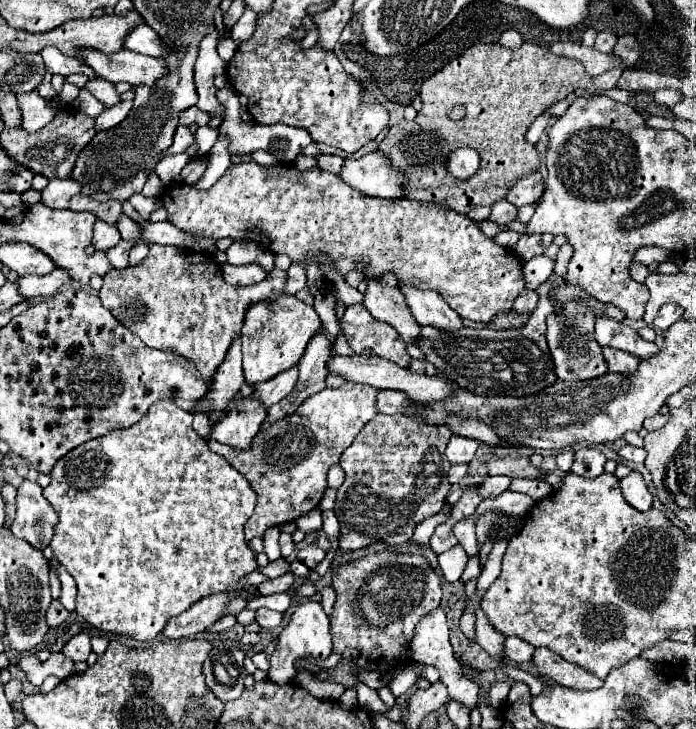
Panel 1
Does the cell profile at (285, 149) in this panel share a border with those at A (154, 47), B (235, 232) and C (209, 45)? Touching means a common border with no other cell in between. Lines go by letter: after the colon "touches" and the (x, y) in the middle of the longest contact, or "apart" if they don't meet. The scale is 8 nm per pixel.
A: apart
B: touches (285, 162)
C: touches (219, 102)

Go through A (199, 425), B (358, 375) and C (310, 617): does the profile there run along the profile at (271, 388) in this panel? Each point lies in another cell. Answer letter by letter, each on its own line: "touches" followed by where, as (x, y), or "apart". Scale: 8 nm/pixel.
A: apart
B: apart
C: apart

